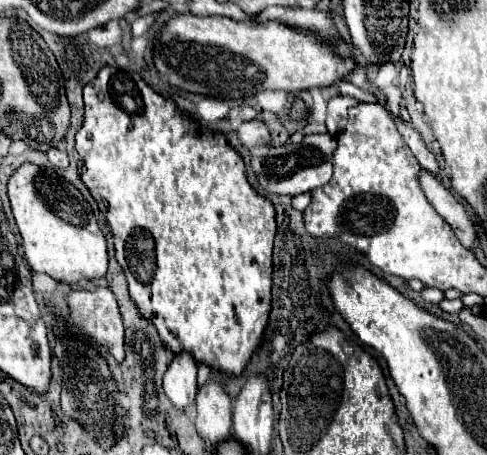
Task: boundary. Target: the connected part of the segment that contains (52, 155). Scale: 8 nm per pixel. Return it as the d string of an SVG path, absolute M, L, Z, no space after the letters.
M54 146L54 148L50 148L46 154L48 154L48 160L50 160L54 166L58 166L58 168L66 168L66 166L68 166L68 154L66 154L64 148Z

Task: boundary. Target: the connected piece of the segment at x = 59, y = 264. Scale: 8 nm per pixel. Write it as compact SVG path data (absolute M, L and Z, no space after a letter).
M22 164L8 182L8 196L22 234L24 256L34 272L48 274L64 284L78 284L80 280L98 280L106 276L106 236L94 218L92 206L84 200L80 190L64 180L54 168Z

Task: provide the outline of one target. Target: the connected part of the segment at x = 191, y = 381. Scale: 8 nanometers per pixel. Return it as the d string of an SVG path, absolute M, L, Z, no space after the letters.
M180 352L172 358L168 370L164 372L164 392L172 404L184 410L196 398L196 374L198 366L190 352Z

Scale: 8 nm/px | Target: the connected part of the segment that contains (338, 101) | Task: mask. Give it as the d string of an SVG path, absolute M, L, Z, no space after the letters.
M336 96L328 102L325 125L329 134L335 136L346 126L348 108L356 102L358 100L348 98L348 96Z

